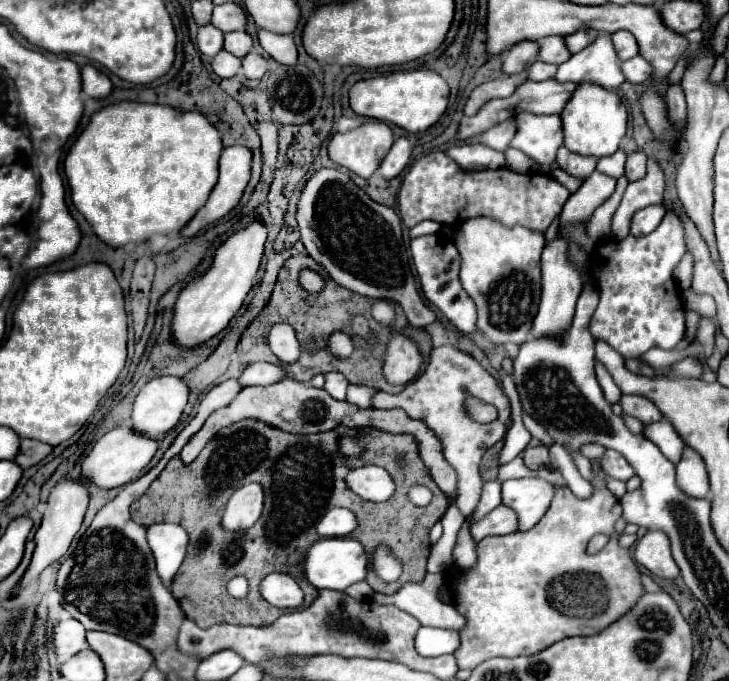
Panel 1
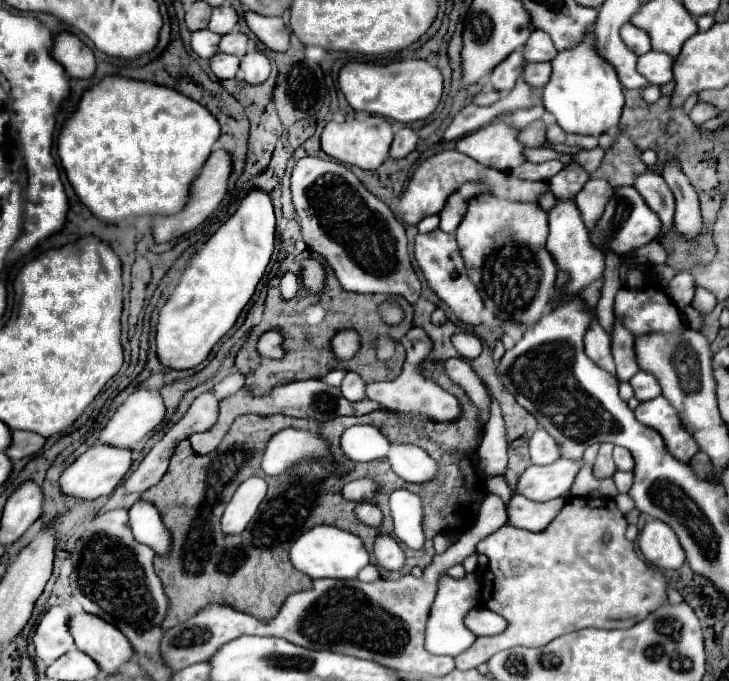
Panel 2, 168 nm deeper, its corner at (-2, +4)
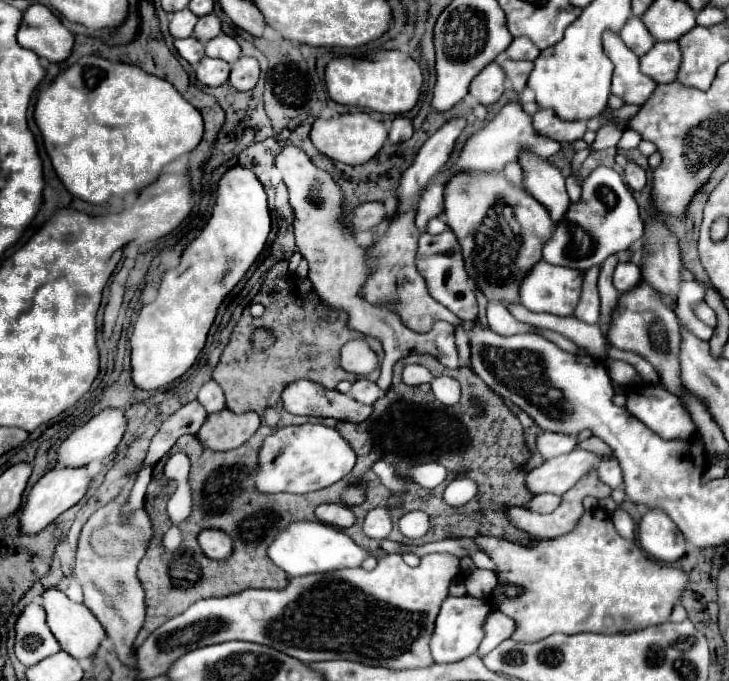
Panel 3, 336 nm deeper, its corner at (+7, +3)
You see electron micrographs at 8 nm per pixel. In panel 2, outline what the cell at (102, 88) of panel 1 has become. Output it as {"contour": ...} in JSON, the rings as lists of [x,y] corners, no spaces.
{"contour":[[[69,31],[57,33],[53,37],[51,55],[65,67],[69,77],[89,79],[95,73],[93,51],[75,33]]]}

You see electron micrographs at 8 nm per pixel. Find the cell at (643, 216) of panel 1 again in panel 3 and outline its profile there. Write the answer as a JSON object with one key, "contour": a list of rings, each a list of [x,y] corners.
{"contour":[[[600,166],[584,180],[580,202],[572,204],[570,210],[566,212],[564,220],[552,230],[552,238],[544,244],[542,254],[544,254],[544,260],[550,262],[550,264],[568,266],[568,268],[576,268],[576,270],[584,272],[584,270],[588,270],[588,268],[592,268],[596,264],[602,264],[608,256],[624,252],[630,246],[638,244],[642,234],[644,234],[644,224],[642,224],[642,218],[640,218],[640,208],[638,208],[636,200],[632,198],[628,186],[624,184],[622,176],[612,168]]]}

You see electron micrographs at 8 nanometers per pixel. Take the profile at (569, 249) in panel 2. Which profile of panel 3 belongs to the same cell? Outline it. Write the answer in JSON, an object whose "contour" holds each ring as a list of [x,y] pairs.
{"contour":[[[522,154],[520,166],[524,168],[526,190],[546,206],[552,222],[558,222],[558,218],[562,218],[570,208],[570,198],[560,170],[552,162],[534,158],[532,154]]]}

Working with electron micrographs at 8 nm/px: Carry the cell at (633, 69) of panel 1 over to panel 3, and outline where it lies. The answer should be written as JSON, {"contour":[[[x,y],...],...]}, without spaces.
{"contour":[[[656,42],[648,54],[640,58],[640,70],[658,84],[674,82],[680,68],[678,42]]]}

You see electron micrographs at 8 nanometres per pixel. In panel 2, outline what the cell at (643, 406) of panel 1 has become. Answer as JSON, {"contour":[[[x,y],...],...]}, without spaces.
{"contour":[[[639,371],[637,375],[633,375],[629,383],[633,385],[635,397],[637,397],[639,401],[649,401],[651,397],[659,397],[659,395],[661,395],[661,387],[659,387],[659,383],[655,381],[655,375],[651,375],[651,373],[647,373],[647,371]]]}

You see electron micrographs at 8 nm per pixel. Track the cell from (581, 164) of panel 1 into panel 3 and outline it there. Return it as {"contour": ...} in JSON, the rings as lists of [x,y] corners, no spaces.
{"contour":[[[538,110],[534,114],[532,122],[534,122],[534,130],[540,136],[552,138],[560,144],[580,140],[586,132],[586,122],[564,122],[560,118],[556,118],[556,114],[552,110]]]}

